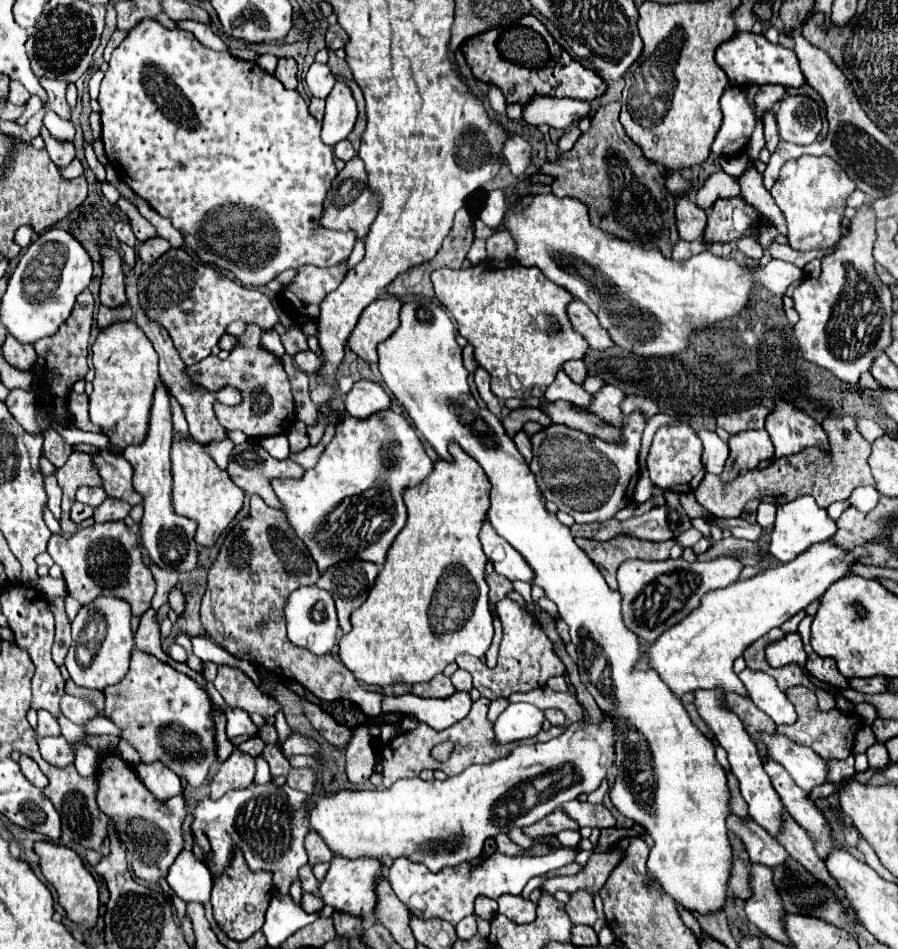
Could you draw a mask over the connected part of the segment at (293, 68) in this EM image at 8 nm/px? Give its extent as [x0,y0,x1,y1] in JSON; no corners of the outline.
[275,59,297,89]

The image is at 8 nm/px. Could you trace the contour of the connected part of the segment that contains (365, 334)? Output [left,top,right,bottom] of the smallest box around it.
[347,297,401,363]

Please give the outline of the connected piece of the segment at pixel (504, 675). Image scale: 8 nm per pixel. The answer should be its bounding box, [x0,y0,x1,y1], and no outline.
[457,599,565,701]

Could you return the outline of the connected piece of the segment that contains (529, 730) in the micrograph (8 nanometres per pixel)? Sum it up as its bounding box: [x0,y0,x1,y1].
[495,703,545,743]

